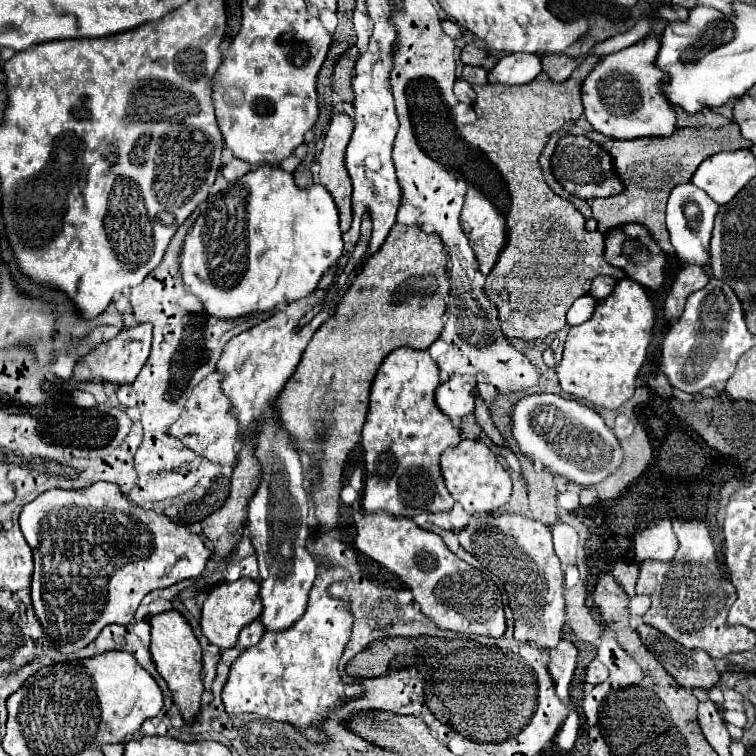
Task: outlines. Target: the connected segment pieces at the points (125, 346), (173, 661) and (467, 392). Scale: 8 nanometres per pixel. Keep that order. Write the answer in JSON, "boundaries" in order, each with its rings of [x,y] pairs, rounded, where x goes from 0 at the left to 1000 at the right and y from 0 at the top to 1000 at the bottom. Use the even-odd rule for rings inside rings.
{"boundaries":[[[[185,427],[180,433],[161,435],[151,448],[146,448],[140,454],[132,454],[127,462],[122,462],[122,467],[111,470],[101,480],[95,499],[101,504],[135,501],[135,504],[146,504],[146,507],[153,507],[153,509],[164,509],[164,507],[169,509],[180,501],[180,496],[185,493],[185,488],[196,478],[198,454],[201,454],[201,430],[198,427]]],[[[220,808],[212,813],[204,813],[198,819],[201,827],[201,853],[198,853],[198,866],[206,880],[209,893],[222,903],[222,911],[228,917],[230,933],[238,938],[246,959],[259,956],[259,948],[265,943],[265,925],[270,917],[267,909],[267,856],[262,845],[254,837],[251,824],[235,811],[235,808]]],[[[622,496],[595,499],[577,515],[577,533],[598,557],[608,557],[627,544],[627,525],[630,501]]]]}

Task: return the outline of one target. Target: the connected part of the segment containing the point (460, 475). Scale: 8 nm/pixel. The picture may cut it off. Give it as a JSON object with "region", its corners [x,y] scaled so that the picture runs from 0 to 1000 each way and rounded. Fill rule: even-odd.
{"region":[[[611,581],[603,591],[593,591],[585,599],[585,628],[601,663],[606,663],[616,679],[651,679],[669,668],[677,655],[677,634],[651,594],[632,581]]]}

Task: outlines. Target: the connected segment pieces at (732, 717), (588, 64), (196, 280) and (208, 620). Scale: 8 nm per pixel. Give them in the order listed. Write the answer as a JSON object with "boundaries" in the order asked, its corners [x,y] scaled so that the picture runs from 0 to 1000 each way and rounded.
{"boundaries":[[[[955,938],[955,948],[958,954],[974,959],[974,962],[984,962],[987,959],[987,946],[981,940],[963,940],[963,938]]],[[[791,75],[772,78],[754,104],[743,110],[714,97],[696,112],[627,112],[632,126],[627,147],[632,157],[608,168],[614,187],[635,194],[659,221],[677,261],[675,282],[669,284],[675,316],[640,374],[643,390],[659,406],[664,440],[675,448],[717,448],[741,438],[749,430],[749,414],[759,396],[780,385],[788,364],[828,366],[820,353],[799,343],[799,311],[775,306],[772,284],[725,247],[712,216],[728,179],[741,173],[749,160],[767,157],[772,147],[767,112],[791,81]]],[[[344,218],[328,226],[320,237],[302,242],[296,253],[275,261],[267,282],[243,316],[238,361],[243,374],[254,380],[254,388],[267,393],[275,417],[307,422],[339,411],[357,411],[368,401],[386,401],[407,393],[450,337],[452,306],[447,276],[431,247],[418,242],[397,250],[386,229],[368,218]]],[[[315,766],[310,771],[296,771],[288,774],[278,782],[267,800],[267,837],[280,853],[288,853],[291,858],[304,858],[315,848],[315,837],[323,827],[333,824],[344,811],[347,811],[347,795],[341,787],[341,771],[336,766]]]]}

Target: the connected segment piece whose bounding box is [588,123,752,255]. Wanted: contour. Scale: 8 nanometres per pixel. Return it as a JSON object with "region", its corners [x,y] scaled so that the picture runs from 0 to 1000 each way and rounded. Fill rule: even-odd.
{"region":[[[966,163],[952,171],[939,168],[902,168],[894,171],[886,181],[870,184],[870,181],[847,181],[847,184],[828,184],[828,187],[802,187],[794,189],[812,210],[812,221],[825,239],[828,250],[812,261],[802,263],[778,263],[783,274],[783,284],[791,292],[791,306],[802,308],[804,303],[823,300],[831,295],[852,298],[860,308],[860,313],[870,321],[870,327],[889,337],[892,329],[884,316],[884,303],[878,295],[878,279],[881,279],[881,263],[886,253],[894,245],[910,242],[923,224],[923,218],[952,200],[971,200],[971,197],[992,197],[995,189],[987,187],[974,163]]]}

